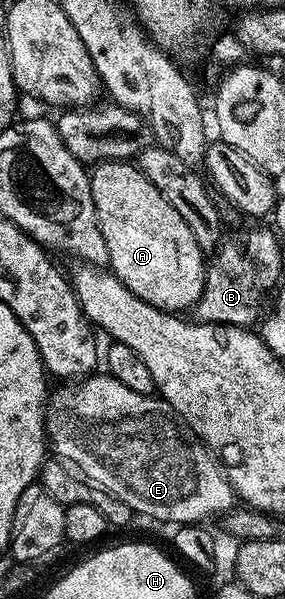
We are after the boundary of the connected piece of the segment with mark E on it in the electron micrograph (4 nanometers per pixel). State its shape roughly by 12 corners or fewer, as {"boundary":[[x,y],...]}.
{"boundary":[[93,374],[46,440],[133,513],[196,526],[238,497],[155,395]]}

